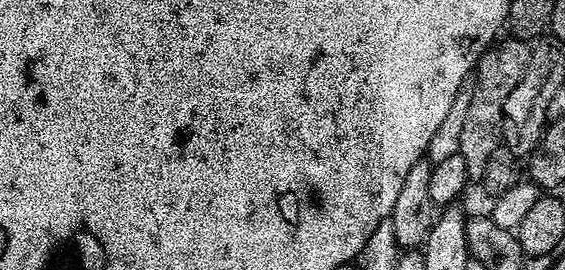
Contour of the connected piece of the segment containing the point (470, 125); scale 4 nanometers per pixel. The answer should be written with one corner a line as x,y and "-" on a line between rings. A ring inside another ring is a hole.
512,37
503,39
494,42
489,50
482,53
481,60
477,62
475,78
471,83
471,103
468,106
467,117
464,118
463,130
460,131
459,153
467,165
470,180
473,181
484,180
487,165
494,162
496,155
493,154
496,153
497,146
502,146
505,104
511,97
511,89
519,85
529,64
531,47
526,40

